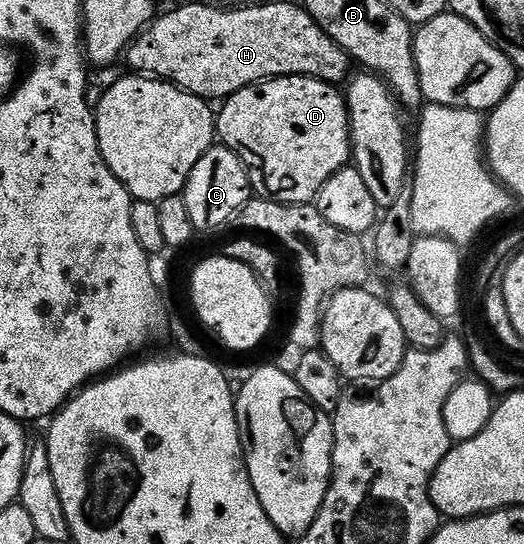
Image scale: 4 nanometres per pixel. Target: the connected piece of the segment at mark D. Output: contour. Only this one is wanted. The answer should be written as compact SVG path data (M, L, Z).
M299 75L266 77L264 81L239 87L220 105L221 110L218 108L215 113L216 136L220 144L243 159L252 192L258 197L272 197L274 201L286 203L312 202L319 187L323 187L335 171L346 168L350 160L349 112L342 90L336 84Z

